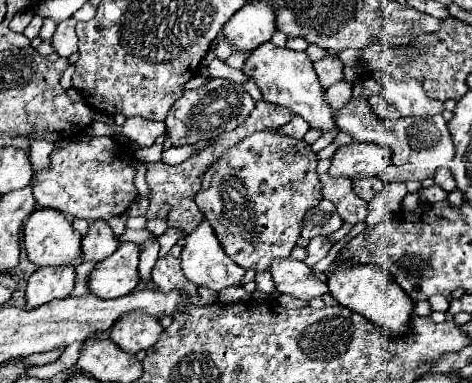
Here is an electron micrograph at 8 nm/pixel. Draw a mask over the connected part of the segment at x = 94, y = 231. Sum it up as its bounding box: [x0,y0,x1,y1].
[81,222,119,262]

